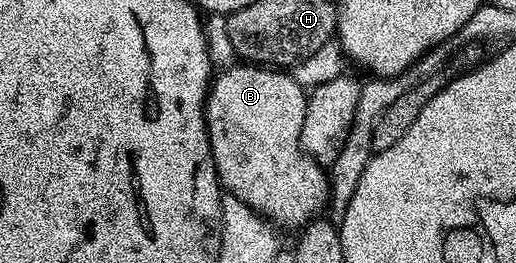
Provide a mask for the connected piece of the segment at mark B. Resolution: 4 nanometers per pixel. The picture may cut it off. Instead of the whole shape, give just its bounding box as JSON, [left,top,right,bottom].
[205,63,330,231]

